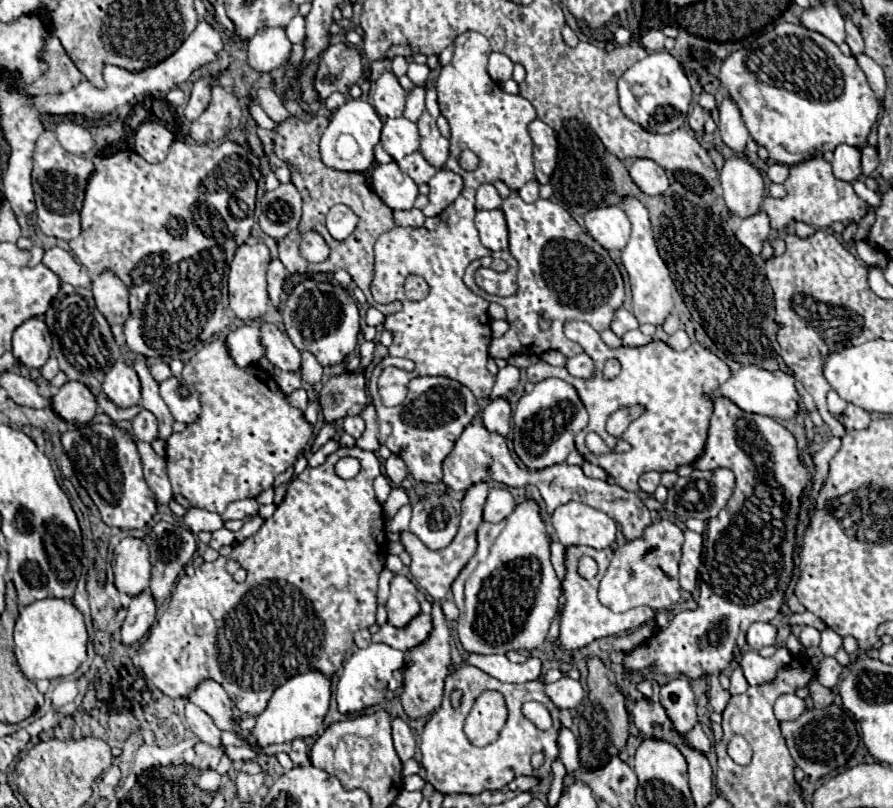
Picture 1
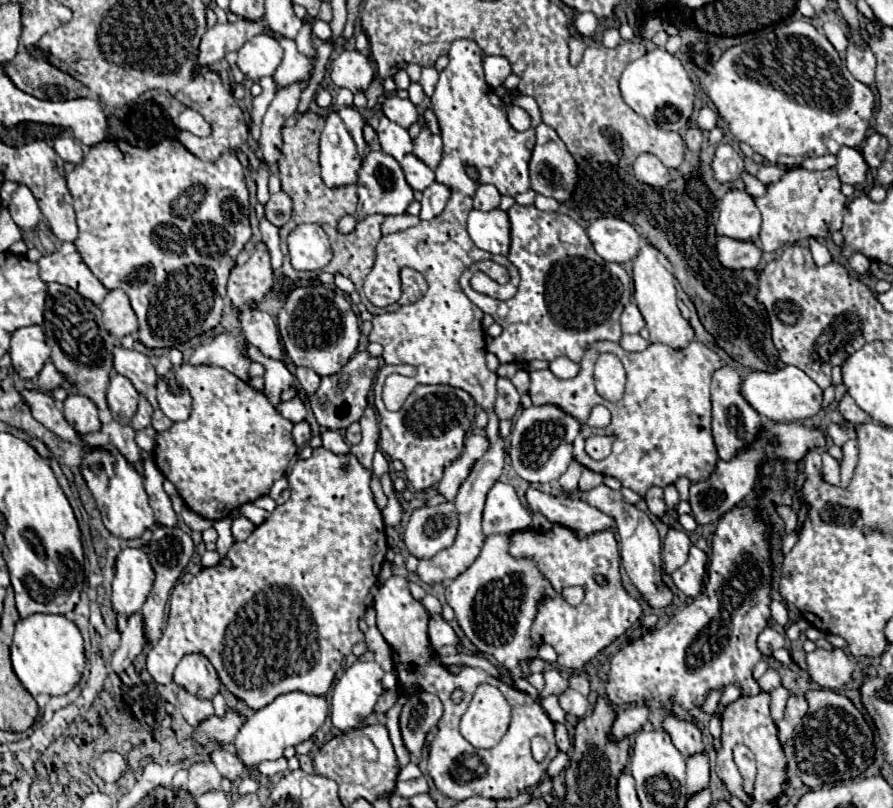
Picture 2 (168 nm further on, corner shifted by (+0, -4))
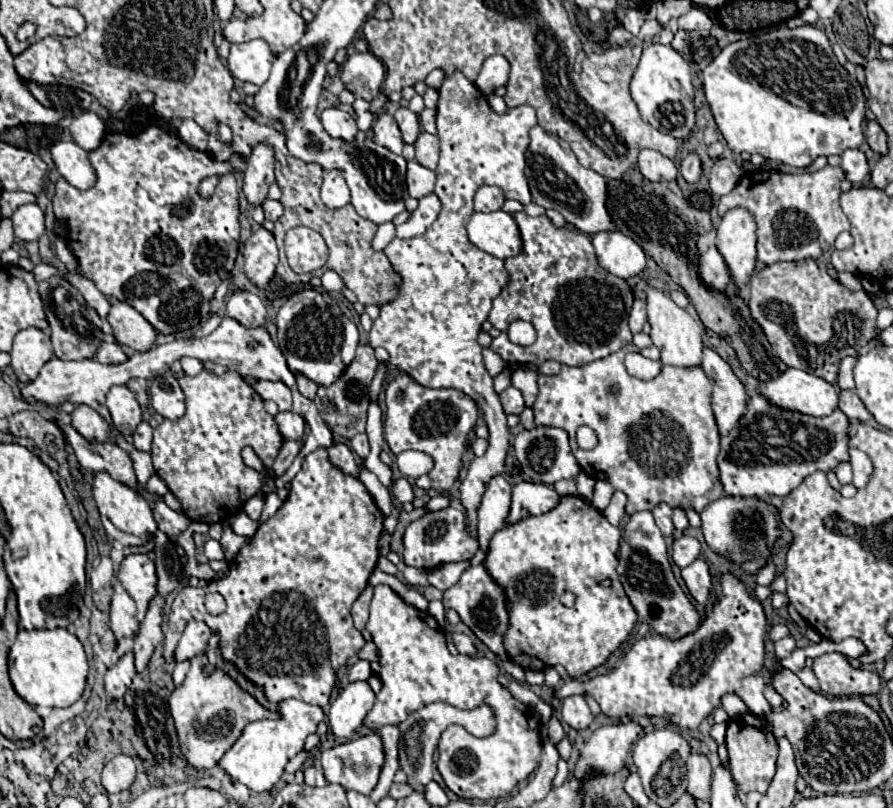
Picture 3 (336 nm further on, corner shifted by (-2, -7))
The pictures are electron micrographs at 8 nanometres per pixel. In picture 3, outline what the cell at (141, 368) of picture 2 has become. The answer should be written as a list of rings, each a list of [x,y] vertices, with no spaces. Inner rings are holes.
[[[102,341],[98,345],[98,353],[94,357],[98,363],[108,363],[108,365],[116,365],[116,363],[122,363],[126,361],[126,355],[122,351],[122,347],[118,343],[106,343]]]

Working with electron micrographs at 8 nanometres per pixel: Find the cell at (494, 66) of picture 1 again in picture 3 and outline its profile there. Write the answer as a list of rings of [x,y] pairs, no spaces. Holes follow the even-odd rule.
[[[490,55],[490,57],[482,63],[482,69],[480,69],[478,79],[476,79],[476,87],[478,87],[484,95],[490,95],[490,93],[494,93],[498,87],[504,87],[504,85],[506,85],[508,73],[510,73],[510,65],[508,65],[506,57],[502,57],[502,55]]]

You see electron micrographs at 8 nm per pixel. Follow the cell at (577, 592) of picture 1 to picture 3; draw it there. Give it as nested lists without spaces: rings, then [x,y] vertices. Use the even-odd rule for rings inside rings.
[[[578,495],[560,497],[558,505],[554,509],[550,509],[550,513],[538,515],[538,517],[526,517],[526,519],[514,523],[514,525],[506,525],[506,529],[500,529],[498,533],[494,533],[494,537],[490,539],[490,545],[488,545],[488,555],[484,559],[484,565],[486,565],[486,571],[490,573],[490,577],[494,577],[496,585],[502,589],[502,593],[506,593],[506,605],[510,605],[510,629],[506,629],[506,653],[516,665],[520,665],[522,669],[532,669],[532,671],[544,671],[546,667],[562,665],[568,671],[568,675],[572,679],[576,679],[576,677],[582,677],[588,671],[596,669],[598,665],[602,665],[620,647],[620,643],[634,629],[634,625],[638,621],[638,615],[636,615],[632,603],[628,601],[628,597],[626,597],[626,593],[624,593],[624,589],[622,589],[622,585],[618,581],[618,573],[616,573],[618,547],[620,547],[620,529],[610,525],[608,519],[598,509],[594,509],[592,503],[582,501],[582,497],[578,497]],[[604,579],[610,581],[610,587],[602,585]],[[564,591],[570,591],[576,597],[572,607],[564,607],[560,603],[560,593],[564,593]]]

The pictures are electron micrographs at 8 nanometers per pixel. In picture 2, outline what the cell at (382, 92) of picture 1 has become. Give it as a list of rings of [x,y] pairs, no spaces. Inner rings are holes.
[[[396,94],[388,96],[382,104],[382,112],[386,118],[390,118],[392,122],[404,126],[404,128],[410,128],[412,122],[418,120],[418,112],[416,112],[416,106],[408,100],[408,98],[398,98]]]

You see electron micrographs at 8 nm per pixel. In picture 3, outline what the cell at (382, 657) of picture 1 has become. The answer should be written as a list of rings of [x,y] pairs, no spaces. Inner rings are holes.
[[[366,681],[350,683],[346,689],[342,689],[328,711],[328,725],[332,733],[340,739],[352,739],[362,727],[362,721],[372,705],[374,691]]]

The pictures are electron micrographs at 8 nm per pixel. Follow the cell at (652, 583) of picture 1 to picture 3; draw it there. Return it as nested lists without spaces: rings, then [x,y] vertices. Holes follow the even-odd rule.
[[[680,537],[674,541],[672,545],[672,559],[676,565],[690,565],[692,561],[696,561],[700,557],[700,543],[694,539],[694,537]]]

